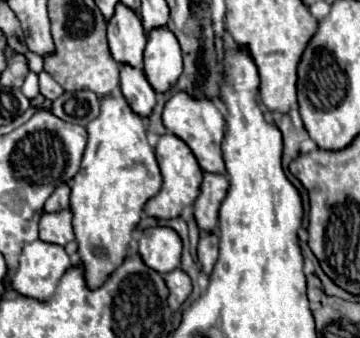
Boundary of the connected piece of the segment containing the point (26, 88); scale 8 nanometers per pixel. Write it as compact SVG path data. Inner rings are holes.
M29 72L25 78L25 81L24 81L22 87L21 87L21 91L30 100L35 98L40 93L39 83L38 83L38 75L33 72Z

